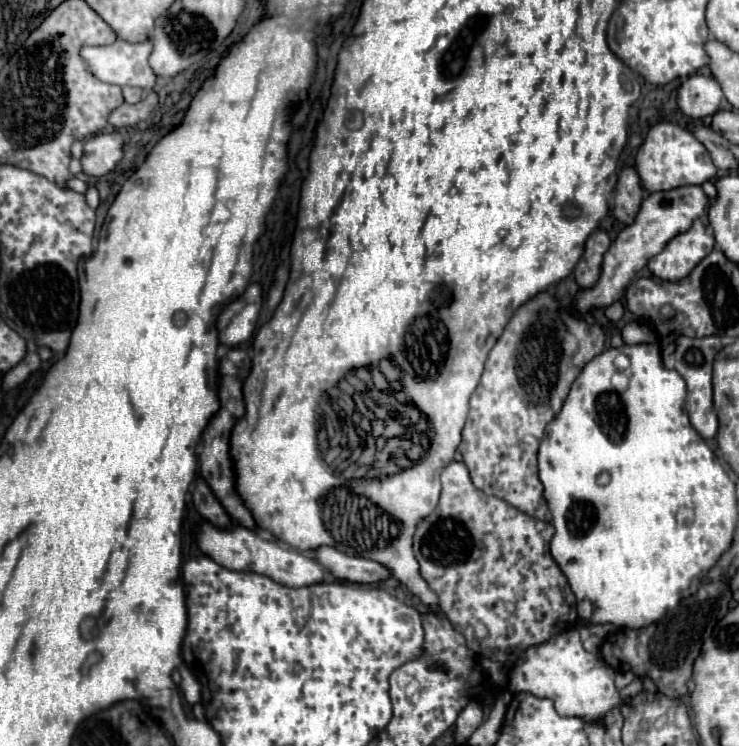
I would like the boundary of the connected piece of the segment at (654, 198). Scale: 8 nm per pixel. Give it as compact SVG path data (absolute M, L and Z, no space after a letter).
M686 185L672 191L650 193L648 199L642 203L636 221L624 227L618 239L606 251L600 281L592 289L584 289L578 293L576 309L580 313L586 313L594 307L608 307L616 299L620 299L630 279L648 263L648 259L658 255L668 245L668 241L674 239L678 233L686 233L692 227L692 223L706 213L706 207L708 207L708 197L698 185Z

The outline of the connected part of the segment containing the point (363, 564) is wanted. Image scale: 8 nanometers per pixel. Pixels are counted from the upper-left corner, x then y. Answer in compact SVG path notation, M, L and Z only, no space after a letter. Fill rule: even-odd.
M320 547L316 551L316 559L336 579L350 581L350 583L370 585L370 583L386 581L392 577L392 571L388 567L384 567L382 563L364 559L364 557L350 557L346 553L340 553L334 547Z

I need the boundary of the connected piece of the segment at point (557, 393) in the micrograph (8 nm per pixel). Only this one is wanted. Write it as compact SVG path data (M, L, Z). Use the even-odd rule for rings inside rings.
M548 291L534 295L516 309L492 347L482 379L470 397L470 411L458 447L472 483L480 491L508 501L534 519L552 521L538 479L538 445L582 367L602 353L604 339L598 325L570 315Z

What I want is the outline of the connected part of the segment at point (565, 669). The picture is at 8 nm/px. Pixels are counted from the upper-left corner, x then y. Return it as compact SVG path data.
M570 629L568 633L560 633L558 637L528 649L524 659L510 671L510 677L516 679L512 679L508 687L514 693L528 691L536 697L552 699L562 717L578 717L584 723L604 725L606 713L622 705L620 693L614 685L614 675L614 669L610 669L600 655L584 651L578 629Z

